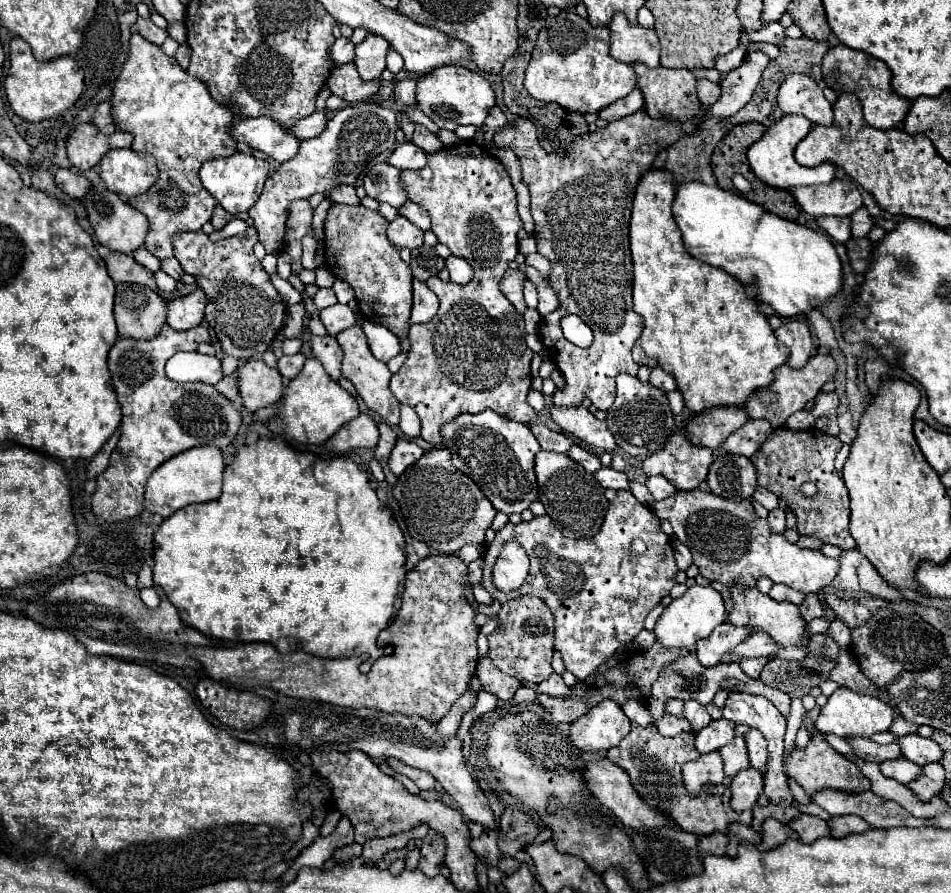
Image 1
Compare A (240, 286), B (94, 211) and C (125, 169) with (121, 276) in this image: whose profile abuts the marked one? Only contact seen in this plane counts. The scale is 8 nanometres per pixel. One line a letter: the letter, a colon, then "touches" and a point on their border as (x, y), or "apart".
A: apart
B: touches (121, 252)
C: apart

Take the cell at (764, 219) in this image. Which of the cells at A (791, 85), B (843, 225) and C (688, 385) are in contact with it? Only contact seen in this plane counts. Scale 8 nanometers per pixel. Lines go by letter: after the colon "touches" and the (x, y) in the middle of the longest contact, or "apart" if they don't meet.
A: apart
B: touches (826, 234)
C: touches (703, 260)

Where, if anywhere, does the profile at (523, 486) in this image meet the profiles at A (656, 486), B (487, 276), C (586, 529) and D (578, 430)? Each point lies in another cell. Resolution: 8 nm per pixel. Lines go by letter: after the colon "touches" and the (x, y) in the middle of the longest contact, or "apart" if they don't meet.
A: apart
B: touches (476, 413)
C: touches (535, 473)
D: apart

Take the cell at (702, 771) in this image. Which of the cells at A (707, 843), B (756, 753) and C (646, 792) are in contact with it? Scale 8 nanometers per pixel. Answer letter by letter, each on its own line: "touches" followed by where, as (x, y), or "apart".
A: apart
B: apart
C: touches (700, 789)

